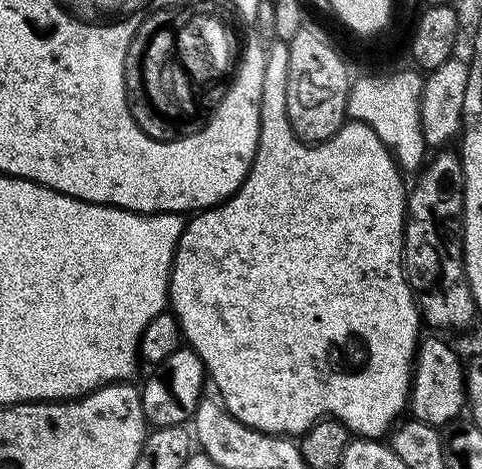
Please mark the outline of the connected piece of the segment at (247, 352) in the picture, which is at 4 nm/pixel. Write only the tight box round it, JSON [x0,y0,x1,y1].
[169,43,421,440]

